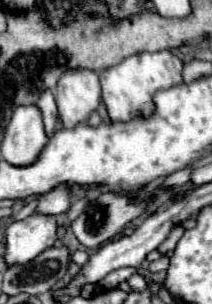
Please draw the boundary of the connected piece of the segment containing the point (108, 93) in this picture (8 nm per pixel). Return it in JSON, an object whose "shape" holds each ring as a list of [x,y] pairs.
{"shape":[[[170,50],[158,52],[142,52],[126,58],[121,64],[109,68],[109,76],[101,76],[103,102],[107,106],[109,118],[113,122],[129,122],[139,116],[149,118],[155,112],[153,96],[159,90],[167,90],[171,86],[181,84],[183,62]]]}

